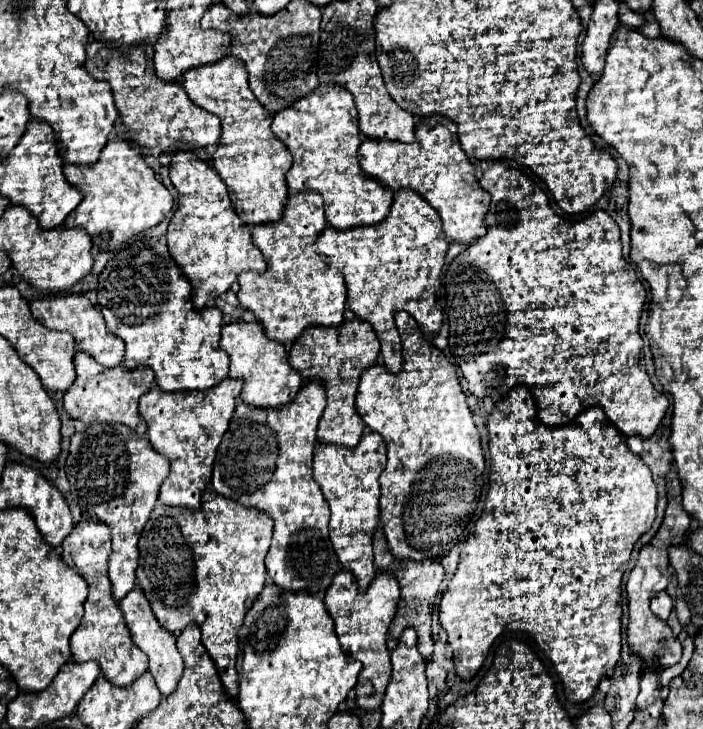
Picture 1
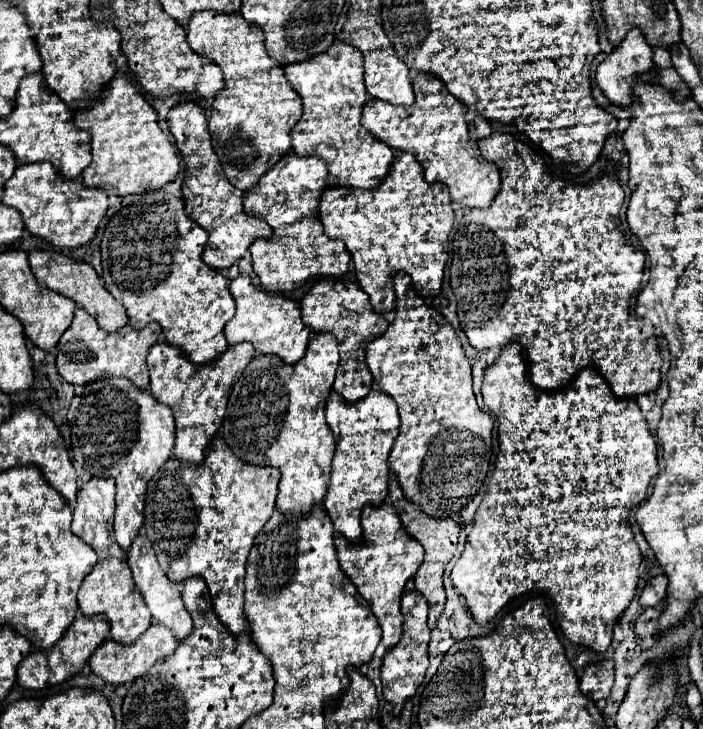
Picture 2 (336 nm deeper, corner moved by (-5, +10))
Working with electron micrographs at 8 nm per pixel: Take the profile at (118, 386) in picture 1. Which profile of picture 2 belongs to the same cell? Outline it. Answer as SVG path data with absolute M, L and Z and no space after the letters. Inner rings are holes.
M79 308L75 310L75 318L71 326L63 332L61 340L57 342L57 350L59 350L57 370L67 382L75 386L83 386L105 376L125 376L137 388L145 390L149 386L149 370L145 364L145 356L151 344L159 340L159 336L161 336L161 326L157 322L151 322L141 330L131 328L127 324L115 332L103 332L97 320L83 308Z

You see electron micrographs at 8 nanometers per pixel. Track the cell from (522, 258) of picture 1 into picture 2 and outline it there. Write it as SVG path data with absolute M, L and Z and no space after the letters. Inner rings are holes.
M493 132L487 138L481 138L479 142L479 150L481 156L485 160L491 160L493 164L497 164L499 172L501 172L501 190L497 194L497 198L493 200L493 204L485 210L469 210L459 226L457 232L453 236L451 242L451 288L457 296L457 312L459 312L459 320L461 320L461 328L465 330L469 344L477 350L487 350L487 348L503 348L509 342L519 342L521 346L527 348L529 352L529 375L532 383L536 388L542 390L555 390L561 388L565 384L569 384L569 380L573 380L573 376L581 370L581 368L597 368L597 372L601 372L601 376L607 380L607 384L613 388L615 396L629 396L635 398L639 394L657 390L659 382L661 382L661 354L659 354L659 344L657 337L652 334L649 338L643 338L639 332L639 322L631 316L631 300L633 294L637 292L637 288L641 286L641 276L643 276L643 266L645 266L645 254L641 250L637 250L629 238L625 236L625 232L621 230L621 220L619 220L619 210L623 204L623 188L619 184L617 176L601 176L595 178L587 184L575 184L569 182L565 178L565 174L557 174L555 166L551 164L551 168L547 166L545 158L541 154L537 154L531 146L527 146L525 142L513 138L513 134L507 132Z

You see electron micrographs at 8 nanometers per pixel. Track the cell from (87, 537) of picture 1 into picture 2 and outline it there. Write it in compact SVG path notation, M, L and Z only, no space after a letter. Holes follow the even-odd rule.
M95 476L89 482L85 482L81 490L77 492L77 506L73 512L71 530L83 542L89 542L91 548L99 556L97 566L83 580L77 600L79 600L79 610L85 616L97 616L97 614L109 616L113 640L121 644L133 644L149 628L151 612L143 600L143 594L137 590L133 582L125 552L113 540L113 510L115 510L115 480L113 478Z

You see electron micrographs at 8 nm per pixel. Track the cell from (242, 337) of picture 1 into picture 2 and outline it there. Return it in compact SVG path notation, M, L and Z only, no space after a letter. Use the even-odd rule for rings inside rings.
M245 272L231 280L229 292L237 302L237 314L225 324L225 336L229 344L249 340L257 354L277 354L287 364L299 362L305 356L311 328L303 324L301 306L295 300L283 294L269 294L259 290Z

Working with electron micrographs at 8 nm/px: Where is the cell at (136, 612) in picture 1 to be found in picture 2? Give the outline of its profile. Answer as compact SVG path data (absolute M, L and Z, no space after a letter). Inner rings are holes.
M139 534L133 540L133 544L129 546L129 550L127 550L127 562L129 562L129 568L133 572L133 580L135 580L137 588L141 590L141 594L143 594L143 598L145 598L145 602L147 602L151 614L153 614L153 620L159 622L159 624L165 624L167 628L171 628L179 640L183 640L183 636L189 636L189 632L193 628L193 622L191 622L191 616L189 616L187 608L183 606L179 584L171 582L165 576L165 572L161 570L161 566L157 562L155 552L153 552L151 540L145 534Z

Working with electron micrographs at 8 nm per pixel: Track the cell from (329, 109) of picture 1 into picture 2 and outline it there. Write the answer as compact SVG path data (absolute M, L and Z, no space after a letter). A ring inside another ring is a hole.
M335 40L329 50L303 62L287 64L285 76L303 98L303 116L291 130L293 152L323 158L329 168L329 186L373 188L385 180L395 152L361 126L361 110L367 100L363 54L355 46Z

